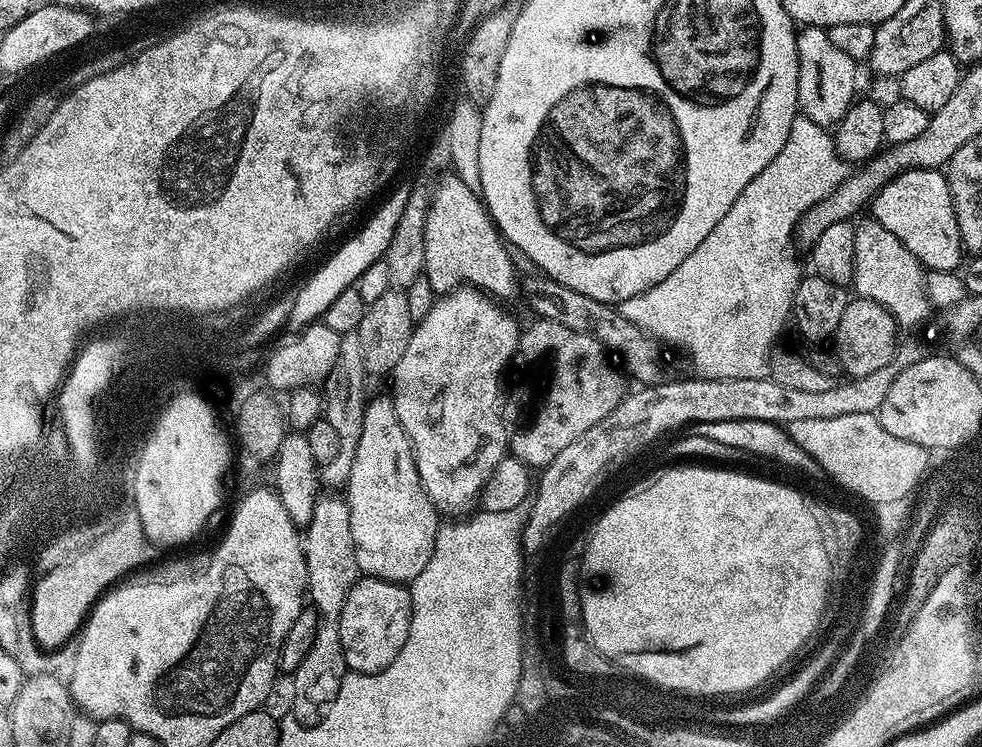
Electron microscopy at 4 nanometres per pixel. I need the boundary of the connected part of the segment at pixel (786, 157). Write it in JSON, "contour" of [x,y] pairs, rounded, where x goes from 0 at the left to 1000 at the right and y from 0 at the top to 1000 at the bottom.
{"contour":[[[812,153],[809,163],[804,163],[800,195],[796,195],[788,217],[752,260],[752,270],[739,281],[739,292],[735,292],[735,297],[731,297],[727,308],[719,313],[718,321],[680,371],[674,372],[674,378],[632,404],[629,408],[631,419],[677,462],[693,466],[705,481],[710,505],[719,509],[779,506],[782,465],[789,458],[798,432],[803,432],[809,394],[817,373],[815,348],[807,339],[811,304],[815,301],[815,293],[865,233],[866,221],[853,206],[848,178],[833,163],[825,163],[825,158]]]}

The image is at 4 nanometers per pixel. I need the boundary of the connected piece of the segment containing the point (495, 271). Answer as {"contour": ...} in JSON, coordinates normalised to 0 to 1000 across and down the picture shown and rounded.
{"contour":[[[463,233],[447,237],[441,250],[432,309],[432,367],[444,394],[480,383],[509,404],[517,404],[527,391],[527,365],[515,340],[514,320],[506,308],[492,266]]]}

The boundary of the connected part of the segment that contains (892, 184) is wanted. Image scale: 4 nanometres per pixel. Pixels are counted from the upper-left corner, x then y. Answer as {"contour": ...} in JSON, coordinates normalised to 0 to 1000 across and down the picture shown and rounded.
{"contour":[[[932,225],[902,244],[886,269],[887,293],[893,295],[945,361],[975,363],[983,347],[976,292],[969,274],[965,237],[952,225]]]}

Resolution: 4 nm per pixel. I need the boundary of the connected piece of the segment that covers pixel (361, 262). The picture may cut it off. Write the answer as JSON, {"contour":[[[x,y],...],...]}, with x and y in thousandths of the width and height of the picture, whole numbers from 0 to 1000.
{"contour":[[[405,238],[405,248],[401,257],[375,295],[375,297],[362,313],[360,317],[354,320],[308,383],[308,386],[298,395],[297,415],[293,423],[292,438],[297,439],[299,444],[305,444],[313,439],[318,432],[325,430],[336,406],[340,404],[344,395],[348,394],[349,388],[359,384],[365,376],[365,372],[373,363],[382,349],[390,347],[391,337],[396,332],[397,320],[401,316],[401,307],[405,303],[405,295],[409,284],[413,278],[413,254],[415,254],[415,238]]]}

